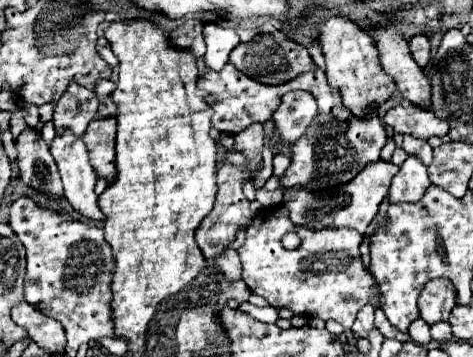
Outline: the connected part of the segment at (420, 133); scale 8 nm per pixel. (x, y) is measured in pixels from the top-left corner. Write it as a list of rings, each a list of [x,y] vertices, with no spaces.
[[[398,105],[390,109],[384,121],[402,135],[412,135],[420,139],[444,137],[448,133],[448,121],[438,119],[432,111],[414,107],[414,105]]]

